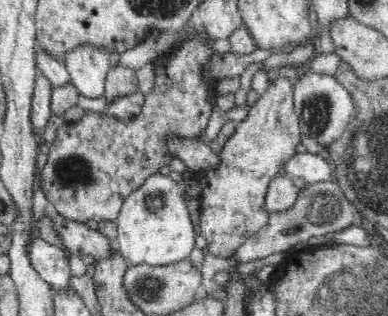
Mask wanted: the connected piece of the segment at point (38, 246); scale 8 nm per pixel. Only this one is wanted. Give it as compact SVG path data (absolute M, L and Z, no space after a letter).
M36 237L28 247L29 257L40 278L60 293L71 287L72 273L66 253L62 249Z

